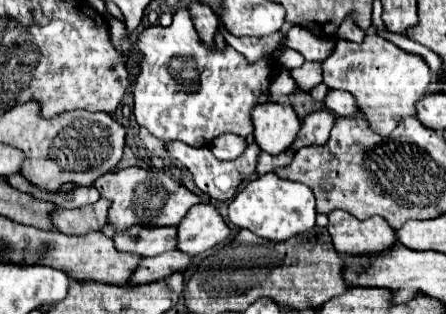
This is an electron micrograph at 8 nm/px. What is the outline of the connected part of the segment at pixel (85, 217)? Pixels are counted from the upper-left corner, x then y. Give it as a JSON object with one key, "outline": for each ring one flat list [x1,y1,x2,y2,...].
{"outline":[[99,199,93,205,81,209,61,209,53,215,53,223,57,223,57,231,69,235,85,235,91,231,101,231,107,225,109,199]]}

